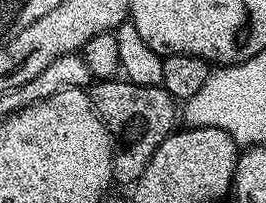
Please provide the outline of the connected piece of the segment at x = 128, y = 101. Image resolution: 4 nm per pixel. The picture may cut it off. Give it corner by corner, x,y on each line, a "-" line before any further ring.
117,77
94,82
88,92
97,116
104,121
113,139
113,183
132,185
143,173
143,169
147,169
147,161
151,161
155,149
159,149
166,137
173,134
173,122
179,119
178,104
160,85
137,85

